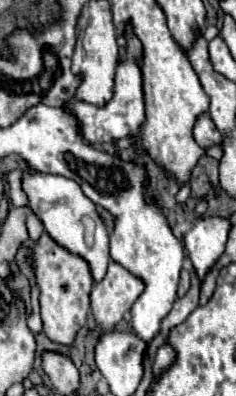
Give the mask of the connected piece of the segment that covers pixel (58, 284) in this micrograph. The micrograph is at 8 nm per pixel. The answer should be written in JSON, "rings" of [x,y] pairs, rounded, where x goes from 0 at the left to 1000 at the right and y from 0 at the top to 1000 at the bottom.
{"rings":[[[186,588],[153,614],[110,609],[144,629],[144,669],[153,669],[153,715],[169,725],[169,795],[186,816],[186,841],[212,861],[263,871],[314,871],[322,841],[364,821],[364,801],[381,785],[381,730],[398,725],[373,664],[288,639],[254,624],[203,588]]]}

